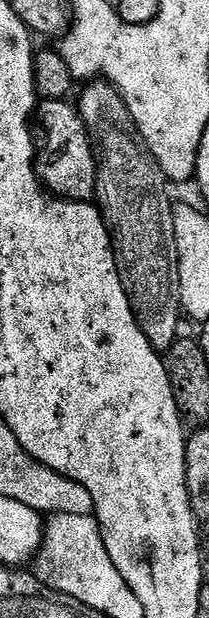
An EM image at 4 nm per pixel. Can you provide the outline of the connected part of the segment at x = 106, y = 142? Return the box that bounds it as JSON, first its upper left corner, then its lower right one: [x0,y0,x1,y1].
[76,79,184,351]

